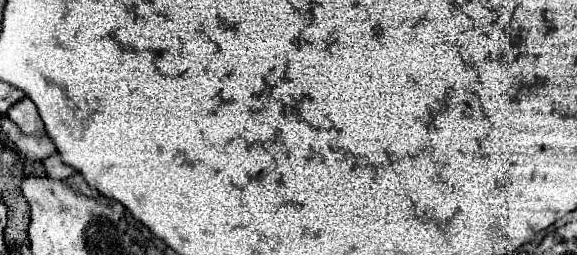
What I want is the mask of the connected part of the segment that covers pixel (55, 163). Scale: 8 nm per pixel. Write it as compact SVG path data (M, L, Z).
M54 154L50 158L44 160L44 166L46 166L46 172L50 178L58 178L58 180L64 180L64 178L70 178L76 174L76 170L72 166L66 166L62 160L60 160L60 154Z

